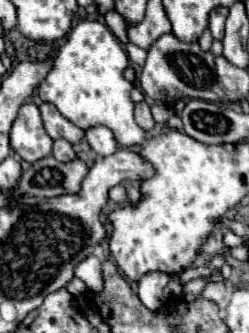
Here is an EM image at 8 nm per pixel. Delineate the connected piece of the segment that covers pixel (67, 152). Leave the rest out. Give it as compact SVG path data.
M58 139L58 141L54 141L54 153L52 153L58 161L72 161L74 157L76 157L76 153L74 153L74 149L72 149L72 145L70 143L66 143L64 139Z

